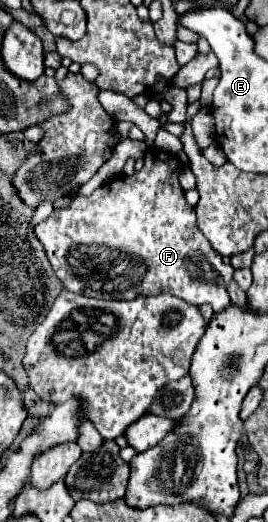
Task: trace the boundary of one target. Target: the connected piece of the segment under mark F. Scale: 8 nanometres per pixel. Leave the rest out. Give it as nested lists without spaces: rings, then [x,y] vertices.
[[[150,148],[140,172],[134,176],[118,174],[114,180],[100,186],[92,196],[78,196],[68,208],[54,210],[46,222],[36,226],[34,232],[46,250],[54,274],[70,292],[104,300],[132,300],[138,296],[170,292],[188,304],[208,302],[214,312],[222,312],[230,306],[226,286],[234,282],[234,268],[222,262],[222,256],[198,230],[196,212],[184,200],[184,190],[178,184],[182,164],[178,158],[168,156],[174,154]]]

